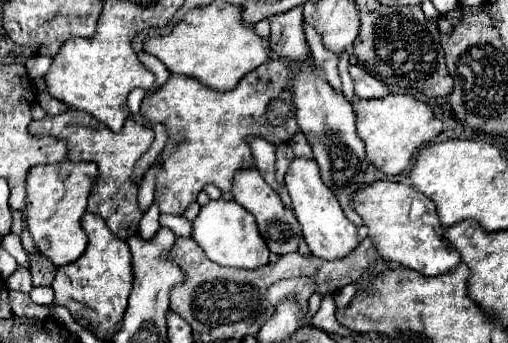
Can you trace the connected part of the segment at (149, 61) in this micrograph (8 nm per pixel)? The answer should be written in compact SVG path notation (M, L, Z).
M139 52L137 54L137 58L141 58L141 62L155 74L155 78L157 78L157 82L154 84L154 88L146 92L146 96L153 94L156 92L157 88L161 88L165 82L167 82L167 78L171 76L169 72L167 72L167 68L155 58L155 56L151 56L151 54L147 54L147 52Z

